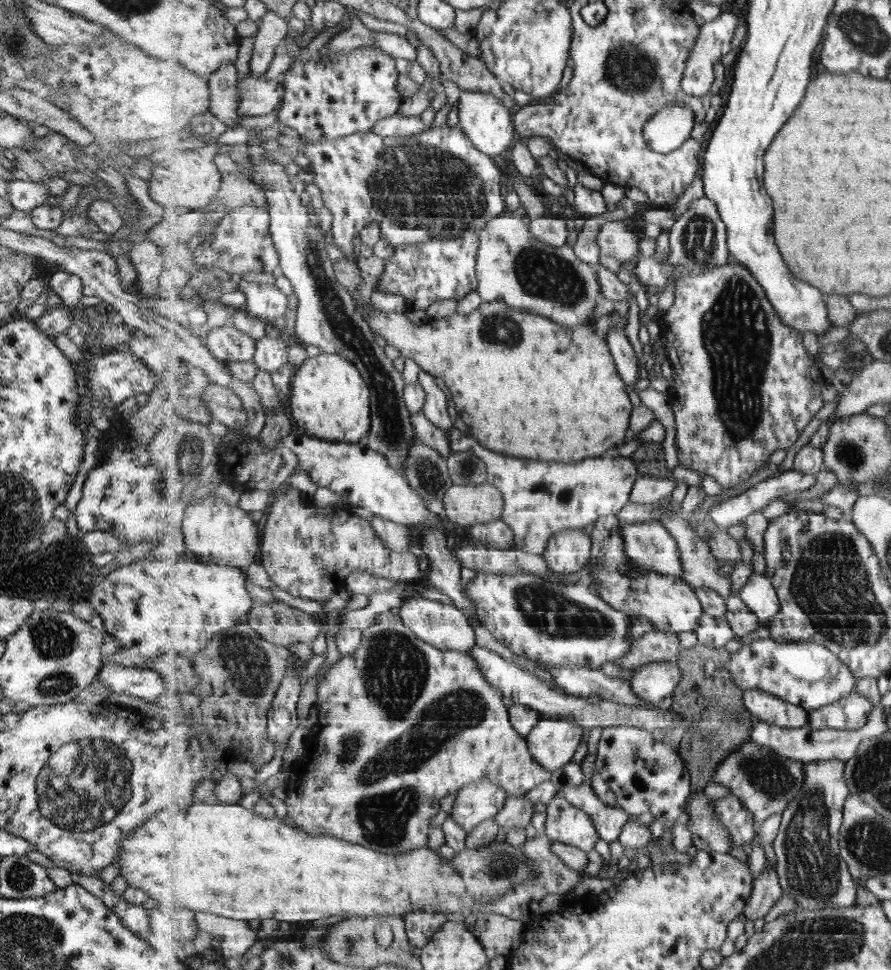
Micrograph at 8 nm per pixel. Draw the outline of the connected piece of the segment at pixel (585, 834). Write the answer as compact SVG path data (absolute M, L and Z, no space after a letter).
M556 793L553 800L547 805L545 834L555 842L562 842L576 846L585 852L593 850L601 835L594 825L594 819L576 806L573 806L562 794Z

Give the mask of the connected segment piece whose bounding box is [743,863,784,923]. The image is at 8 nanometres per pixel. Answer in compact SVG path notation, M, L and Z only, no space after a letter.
M775 865L772 868L764 868L754 882L753 894L744 908L744 919L751 921L763 919L771 912L771 908L783 896L783 887L780 886L778 871Z

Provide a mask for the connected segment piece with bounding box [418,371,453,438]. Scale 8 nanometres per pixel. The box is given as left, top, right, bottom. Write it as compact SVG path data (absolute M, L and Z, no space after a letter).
M421 371L418 382L427 393L427 404L423 408L423 413L429 422L433 422L449 438L449 430L453 428L453 421L447 412L447 394L439 388L439 384L435 382L435 376L429 372Z

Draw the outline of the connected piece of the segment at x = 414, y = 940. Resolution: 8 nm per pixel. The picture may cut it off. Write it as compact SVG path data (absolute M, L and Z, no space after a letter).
M414 912L405 917L405 922L411 945L420 950L431 941L431 938L433 938L448 921L445 914Z

